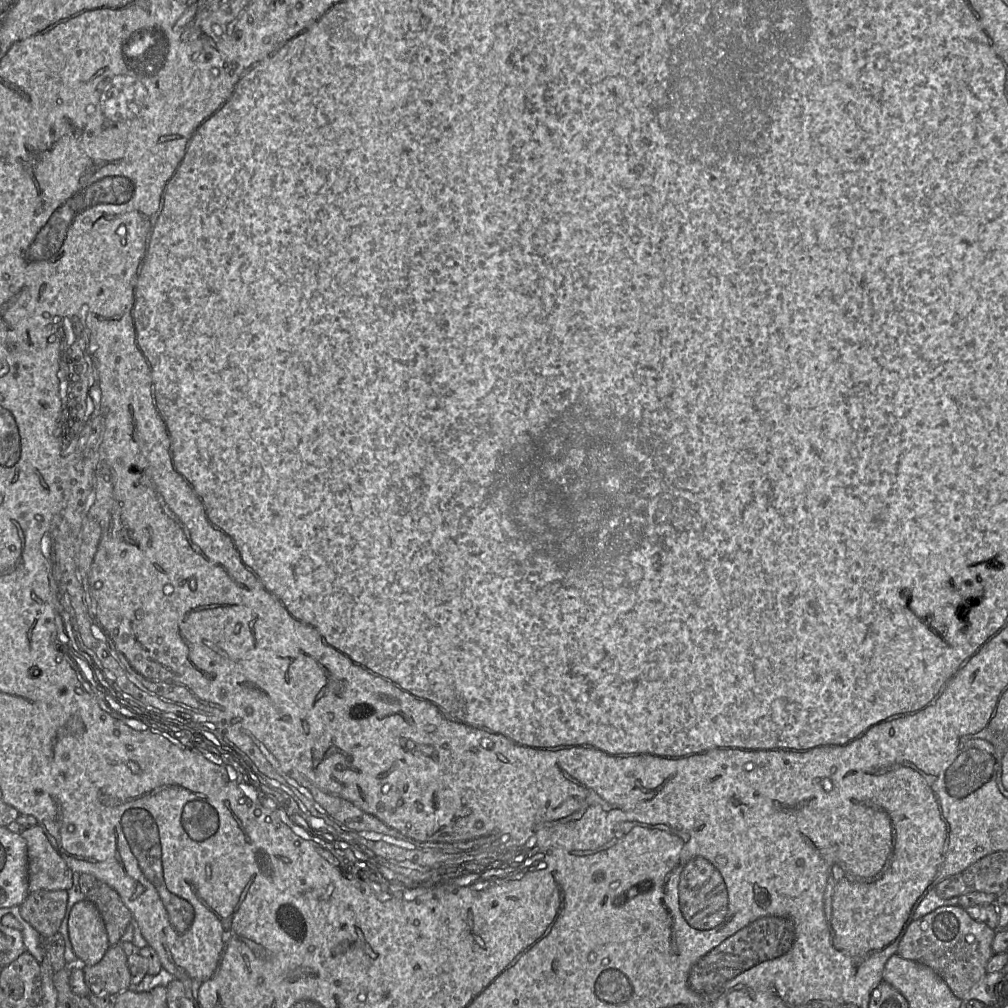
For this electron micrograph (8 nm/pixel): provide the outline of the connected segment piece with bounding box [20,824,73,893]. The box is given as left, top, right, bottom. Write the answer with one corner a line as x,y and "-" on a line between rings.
38,825
20,833
27,846
29,893
39,890
69,890
73,885
73,872
57,850
51,845

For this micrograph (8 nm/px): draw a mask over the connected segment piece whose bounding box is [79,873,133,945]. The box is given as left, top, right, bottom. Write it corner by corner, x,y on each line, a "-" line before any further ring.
86,873
80,875
79,886
86,899
98,908
105,923
109,945
121,943
121,937
133,916
119,894
106,883

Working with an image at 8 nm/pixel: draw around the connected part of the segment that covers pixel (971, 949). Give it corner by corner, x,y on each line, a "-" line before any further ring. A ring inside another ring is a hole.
959,905
941,906
909,924
896,954
930,967
957,998
964,999
987,974
986,965
994,955
992,942
995,931
971,918
966,909

